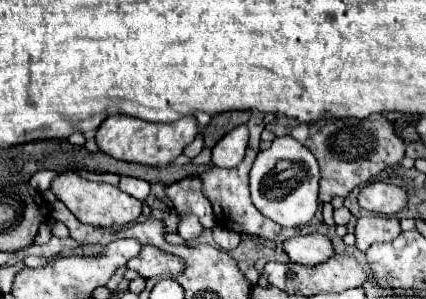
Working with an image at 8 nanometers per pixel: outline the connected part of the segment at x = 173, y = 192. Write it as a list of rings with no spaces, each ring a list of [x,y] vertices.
[[[185,178],[177,184],[171,184],[167,190],[167,196],[177,210],[179,216],[197,216],[199,222],[205,226],[215,226],[215,216],[211,210],[209,200],[201,192],[201,180],[199,178]]]

